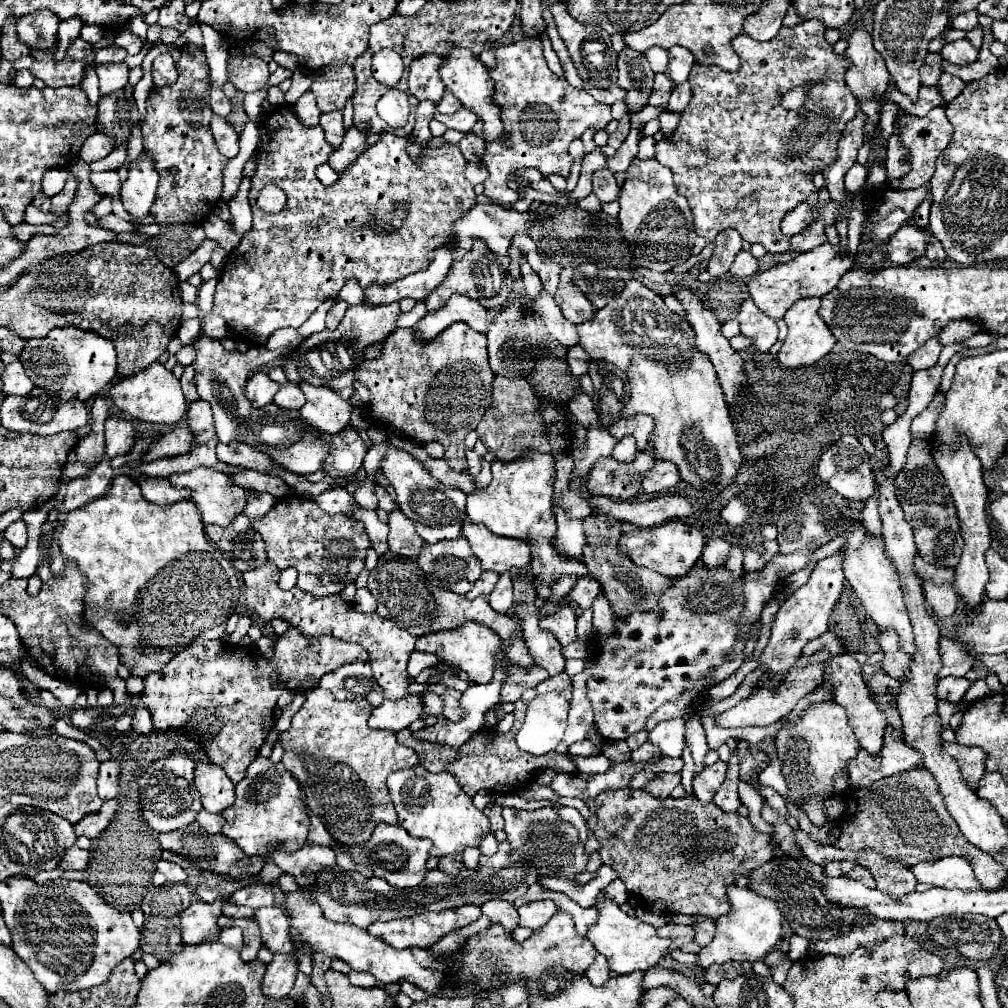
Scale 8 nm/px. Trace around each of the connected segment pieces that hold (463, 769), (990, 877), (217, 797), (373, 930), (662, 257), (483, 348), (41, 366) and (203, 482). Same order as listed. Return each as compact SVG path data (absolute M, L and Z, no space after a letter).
M526 689L521 698L514 703L514 714L517 715L515 719L515 725L509 733L503 733L503 735L497 735L493 739L493 747L489 749L485 743L483 737L471 737L461 749L451 749L451 747L443 747L443 745L437 745L437 743L427 743L427 741L421 741L421 739L415 739L411 735L409 729L403 729L397 733L397 741L401 745L407 745L411 749L415 749L415 753L419 755L419 763L429 769L431 773L439 773L439 771L447 771L451 775L455 775L457 783L461 785L461 789L467 793L467 795L475 795L479 793L481 789L487 789L487 791L493 791L493 793L507 793L507 791L521 791L537 771L541 769L553 769L557 773L575 773L577 767L575 763L569 759L569 755L559 755L555 751L547 753L547 755L541 755L541 757L535 757L535 755L529 755L525 751L521 751L515 743L515 733L519 731L519 727L523 724L525 719L525 713L527 708L527 701L531 701L533 697L537 696L535 689Z
M913 769L897 773L895 777L883 777L875 785L864 789L849 789L845 794L847 805L843 819L839 819L839 839L833 843L839 849L875 849L891 861L901 861L907 867L919 861L935 861L939 857L965 857L985 891L1001 889L1007 879L1007 869L995 861L989 853L971 845L955 825L955 819L947 813L939 785L927 769Z
M199 763L195 767L195 785L197 789L205 789L205 793L201 793L205 811L221 813L235 803L235 785L225 775L225 771L213 763Z
M465 905L465 907L459 907L459 909L447 909L447 911L439 911L439 913L421 913L421 915L415 915L415 917L405 917L405 919L395 919L395 921L389 921L389 923L383 923L383 921L377 921L373 925L367 927L367 931L373 935L373 937L379 937L381 941L389 943L391 947L397 947L397 949L407 949L407 947L429 947L433 943L437 943L443 935L447 935L449 931L455 931L455 929L461 929L473 921L477 921L481 917L481 909L479 907L473 907L473 905Z
M633 159L629 173L631 177L625 181L619 195L619 227L627 243L633 247L633 255L641 267L667 273L671 267L691 257L691 249L697 237L693 231L691 209L687 199L677 193L671 169L663 167L657 159Z
M453 323L443 333L431 341L419 341L409 329L395 329L387 337L381 357L375 361L363 361L355 379L365 383L371 391L371 401L367 405L367 415L371 421L383 427L397 427L405 437L423 445L427 441L439 441L445 447L445 461L453 471L467 473L465 461L465 435L475 429L485 409L491 403L491 383L493 373L487 359L487 339L483 333L473 331L465 323Z
M71 325L53 329L47 337L29 339L23 347L23 353L19 353L19 359L25 367L27 377L37 387L47 387L65 397L65 401L89 401L117 377L117 357L113 343L93 331Z
M197 467L197 469L181 473L181 475L171 475L169 481L171 481L171 485L175 485L175 489L191 491L191 500L201 511L205 523L215 523L215 525L227 527L239 513L243 513L243 509L247 505L245 489L235 485L235 481L227 473L221 473L221 471L215 471L209 467Z

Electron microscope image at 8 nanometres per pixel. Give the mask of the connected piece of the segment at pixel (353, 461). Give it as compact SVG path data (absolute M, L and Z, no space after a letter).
M353 427L343 429L343 433L325 435L323 439L331 445L323 463L323 471L327 471L327 475L345 477L355 475L361 469L367 449L363 439L359 437L359 433L355 433Z

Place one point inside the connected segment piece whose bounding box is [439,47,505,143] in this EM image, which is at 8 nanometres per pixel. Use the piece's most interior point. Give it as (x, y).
(465, 77)

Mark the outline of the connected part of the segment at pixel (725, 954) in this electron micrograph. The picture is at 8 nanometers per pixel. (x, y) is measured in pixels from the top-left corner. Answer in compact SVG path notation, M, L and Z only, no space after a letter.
M731 885L727 889L727 899L731 903L731 911L715 921L717 927L713 941L697 955L697 963L701 969L711 967L713 963L721 965L725 961L759 961L769 951L773 951L775 943L781 937L781 913L775 901L737 885Z

